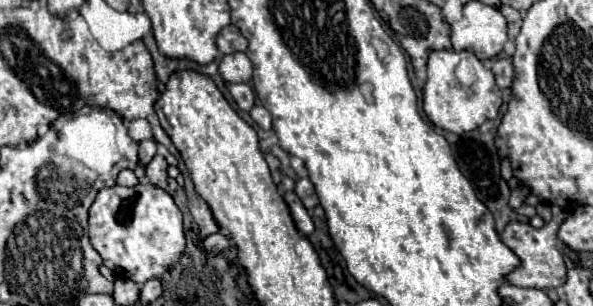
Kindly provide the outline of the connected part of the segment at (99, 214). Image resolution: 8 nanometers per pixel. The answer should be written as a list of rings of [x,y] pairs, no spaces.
[[[151,184],[103,188],[89,208],[89,240],[107,268],[141,286],[179,262],[185,250],[183,216],[173,198]]]

